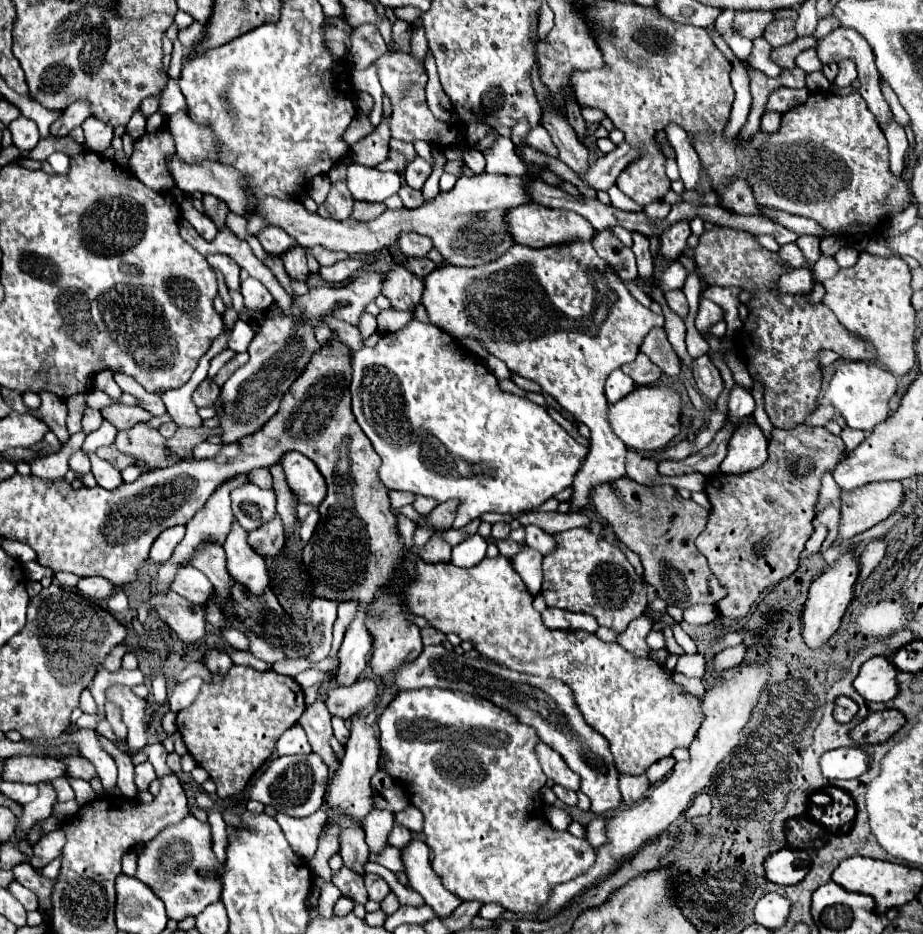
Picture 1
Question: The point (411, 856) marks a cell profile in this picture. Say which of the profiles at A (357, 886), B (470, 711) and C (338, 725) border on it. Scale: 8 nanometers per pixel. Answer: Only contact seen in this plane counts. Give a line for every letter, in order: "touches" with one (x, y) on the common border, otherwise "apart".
A: apart
B: touches (438, 875)
C: apart

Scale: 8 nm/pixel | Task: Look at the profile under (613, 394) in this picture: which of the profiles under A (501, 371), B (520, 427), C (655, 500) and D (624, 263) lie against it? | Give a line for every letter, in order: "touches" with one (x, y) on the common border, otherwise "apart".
A: apart
B: apart
C: apart
D: apart

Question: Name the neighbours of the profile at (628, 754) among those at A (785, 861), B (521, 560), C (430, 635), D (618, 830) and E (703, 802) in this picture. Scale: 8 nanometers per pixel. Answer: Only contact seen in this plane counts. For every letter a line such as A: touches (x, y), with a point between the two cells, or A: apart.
A: apart
B: touches (520, 578)
C: touches (437, 629)
D: touches (698, 723)
E: apart

